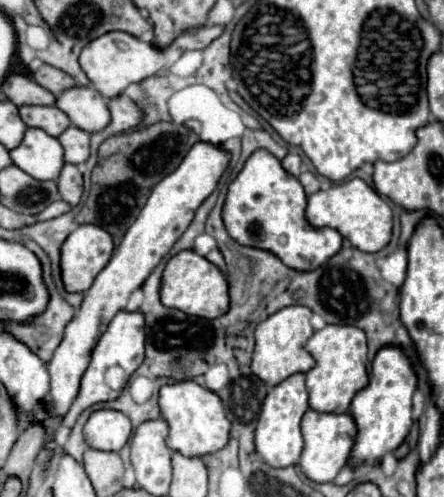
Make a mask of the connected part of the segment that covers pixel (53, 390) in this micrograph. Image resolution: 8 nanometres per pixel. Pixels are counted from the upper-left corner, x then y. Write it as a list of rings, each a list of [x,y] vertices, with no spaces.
[[[198,141],[186,153],[182,163],[166,175],[150,193],[142,213],[132,223],[132,227],[122,237],[108,265],[98,273],[92,287],[84,293],[84,301],[76,311],[74,319],[66,325],[64,339],[54,351],[54,357],[48,363],[50,369],[50,403],[56,409],[58,419],[68,411],[74,397],[80,389],[80,379],[90,363],[90,355],[100,335],[106,331],[112,317],[122,311],[128,303],[128,297],[144,285],[154,267],[170,253],[180,235],[188,229],[194,219],[196,209],[204,203],[204,199],[216,189],[222,173],[230,163],[230,153],[220,145],[212,145],[206,141]]]

